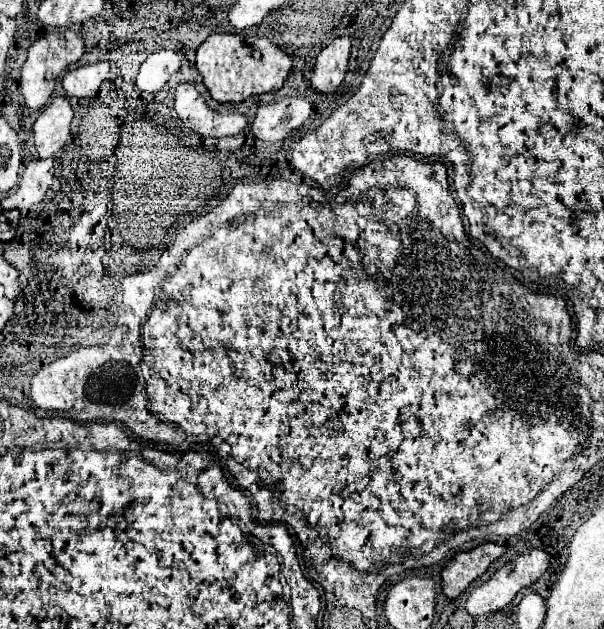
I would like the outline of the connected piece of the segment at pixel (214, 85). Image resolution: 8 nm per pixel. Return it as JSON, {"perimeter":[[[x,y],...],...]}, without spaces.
{"perimeter":[[[230,33],[210,35],[196,51],[196,69],[202,75],[210,97],[218,103],[240,103],[250,95],[278,91],[292,67],[292,59],[268,39],[260,39],[260,59],[254,59],[246,49],[246,39]]]}

